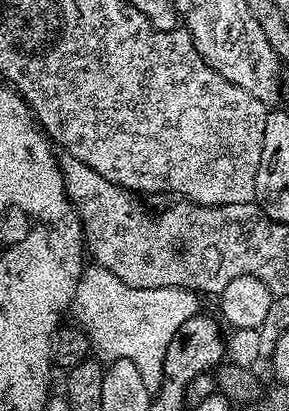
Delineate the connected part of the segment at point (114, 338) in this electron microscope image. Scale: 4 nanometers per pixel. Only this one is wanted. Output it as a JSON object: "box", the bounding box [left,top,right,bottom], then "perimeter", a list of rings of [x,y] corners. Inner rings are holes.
{"box":[70,264,186,391],"perimeter":[[[89,264],[80,277],[70,313],[76,316],[75,324],[84,330],[91,348],[95,352],[97,349],[101,358],[130,359],[130,363],[138,367],[142,383],[155,391],[164,382],[166,347],[170,347],[170,339],[174,339],[178,327],[182,327],[186,319],[184,313],[176,313],[176,309],[168,309],[168,313],[164,313],[164,301],[168,301],[168,293],[148,293],[148,297],[144,297],[144,293],[128,293],[128,297],[132,297],[128,305],[132,305],[132,309],[124,309],[124,317],[120,317],[121,281],[118,275],[110,275],[106,267]],[[136,297],[144,297],[144,301],[136,301]]]}

